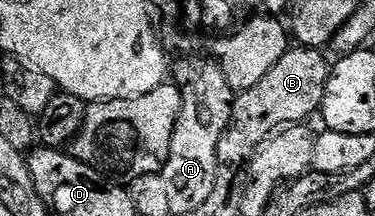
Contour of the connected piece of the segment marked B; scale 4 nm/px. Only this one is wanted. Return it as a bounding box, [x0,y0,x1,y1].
[218,46,330,172]

